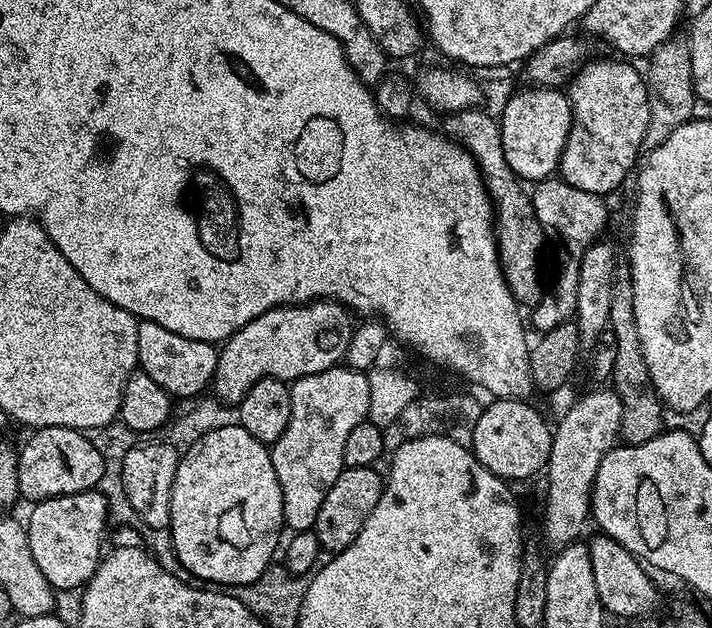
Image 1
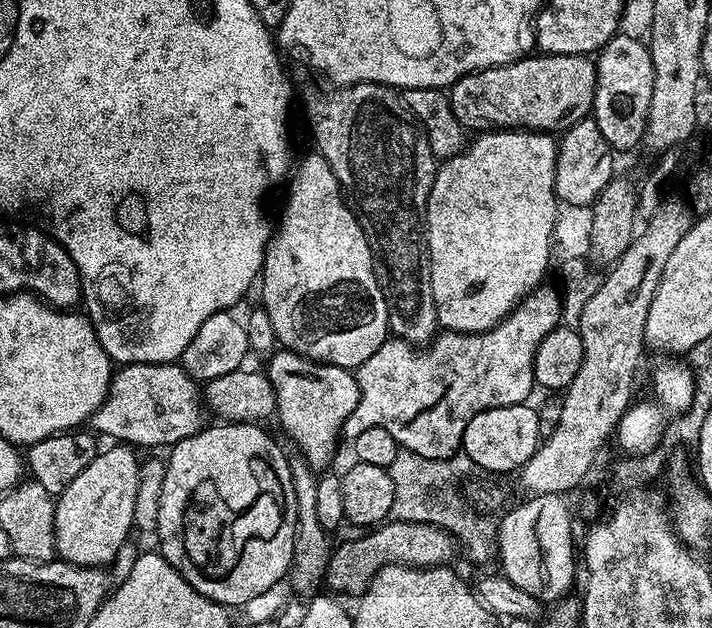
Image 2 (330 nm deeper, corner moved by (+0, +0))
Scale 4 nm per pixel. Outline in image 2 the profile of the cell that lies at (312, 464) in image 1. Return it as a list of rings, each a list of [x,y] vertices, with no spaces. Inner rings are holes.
[[[277,350],[267,357],[266,375],[276,391],[276,416],[284,432],[296,443],[295,451],[314,470],[324,470],[336,456],[336,436],[341,435],[346,418],[354,414],[360,391],[349,369],[319,364],[297,352]]]

